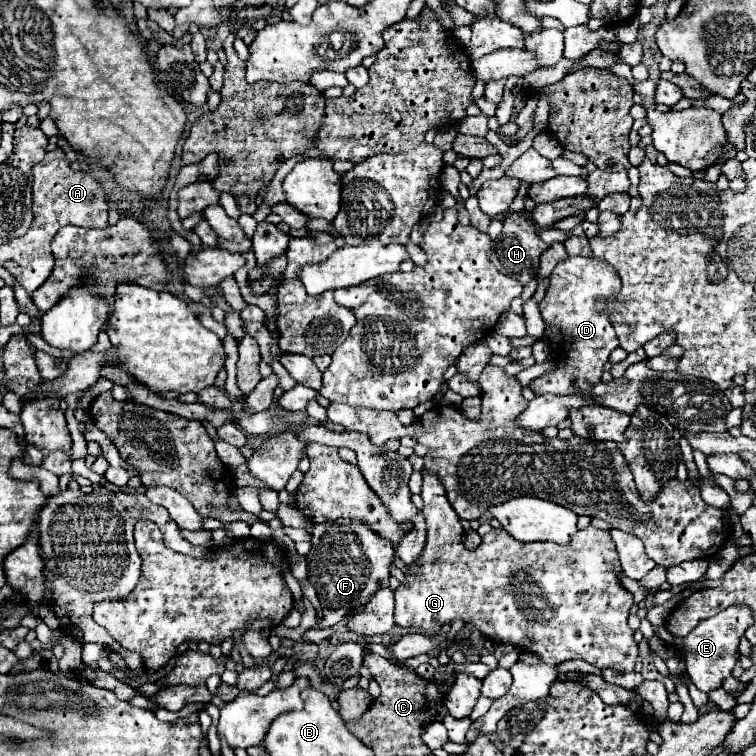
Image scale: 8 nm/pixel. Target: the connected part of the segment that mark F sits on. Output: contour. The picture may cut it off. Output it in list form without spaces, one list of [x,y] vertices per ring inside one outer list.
[[[324,522],[314,524],[312,528],[312,550],[306,556],[308,560],[308,580],[318,592],[326,622],[336,624],[346,616],[350,608],[366,602],[382,586],[388,586],[390,570],[388,566],[394,560],[394,546],[390,540],[382,538],[370,530],[364,522]]]

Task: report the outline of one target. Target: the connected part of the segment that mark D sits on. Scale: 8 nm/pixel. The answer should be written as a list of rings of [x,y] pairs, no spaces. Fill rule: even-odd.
[[[566,258],[550,274],[550,286],[540,302],[540,314],[546,324],[560,330],[562,340],[556,348],[556,366],[544,376],[530,382],[534,394],[590,394],[592,386],[600,382],[604,364],[614,348],[618,348],[618,338],[610,316],[614,314],[616,294],[620,290],[620,278],[602,262],[600,258]],[[604,300],[606,308],[600,312],[596,304]]]

